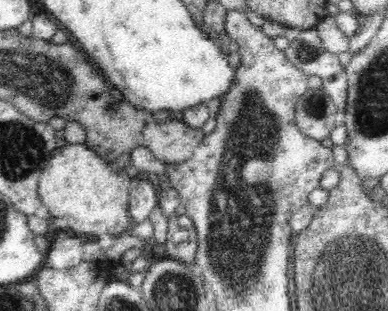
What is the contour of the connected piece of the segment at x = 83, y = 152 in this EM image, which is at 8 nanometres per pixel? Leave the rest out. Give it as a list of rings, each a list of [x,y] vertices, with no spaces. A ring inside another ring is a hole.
[[[66,144],[62,147],[58,147],[52,153],[50,160],[42,167],[42,174],[39,177],[39,184],[37,187],[37,194],[42,201],[42,204],[49,211],[50,216],[56,216],[56,218],[70,218],[72,220],[72,224],[70,224],[71,228],[74,228],[74,224],[78,226],[78,228],[74,228],[76,232],[80,232],[79,234],[90,234],[92,236],[100,236],[100,234],[112,234],[112,236],[118,236],[122,234],[128,233],[128,230],[135,226],[134,222],[132,222],[132,217],[130,217],[130,205],[129,205],[129,193],[131,190],[131,179],[126,176],[122,176],[118,174],[118,172],[113,171],[111,169],[110,164],[108,164],[101,156],[98,156],[91,148],[88,148],[84,144]]]

